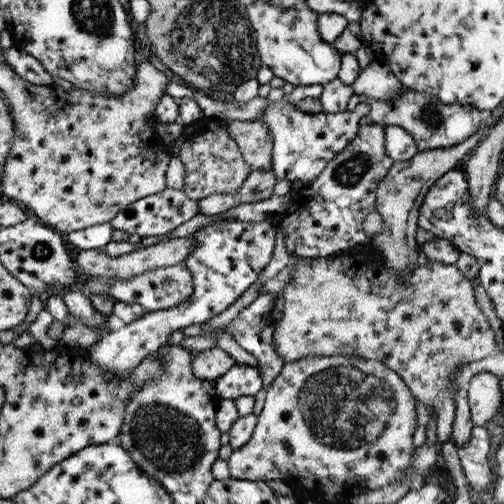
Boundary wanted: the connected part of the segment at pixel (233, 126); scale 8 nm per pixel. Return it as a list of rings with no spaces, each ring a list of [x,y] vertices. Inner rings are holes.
[[[258,120],[222,121],[229,138],[239,147],[241,156],[251,169],[269,169],[271,162],[271,136],[269,128]]]

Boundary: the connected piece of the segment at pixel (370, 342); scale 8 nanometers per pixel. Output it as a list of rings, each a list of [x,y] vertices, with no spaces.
[[[370,242],[353,245],[328,257],[309,257],[308,264],[295,265],[281,290],[283,306],[274,330],[274,347],[282,362],[334,355],[382,362],[401,377],[415,399],[430,406],[436,424],[436,440],[440,444],[451,436],[456,407],[454,396],[457,388],[450,387],[450,380],[454,378],[458,366],[498,352],[493,332],[475,303],[470,280],[461,274],[454,263],[430,261],[419,252],[421,246],[417,246],[416,263],[404,281],[396,281],[385,265],[381,266],[381,271],[377,270],[377,262],[371,262],[376,249],[373,247],[373,252],[369,252],[371,246],[366,245]]]

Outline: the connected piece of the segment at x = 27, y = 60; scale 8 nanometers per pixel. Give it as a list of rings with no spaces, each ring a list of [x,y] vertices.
[[[10,47],[3,49],[1,54],[3,60],[12,68],[17,76],[21,76],[25,82],[35,84],[35,86],[52,86],[52,78],[45,72],[44,68],[37,60],[33,59],[29,54],[17,48]]]

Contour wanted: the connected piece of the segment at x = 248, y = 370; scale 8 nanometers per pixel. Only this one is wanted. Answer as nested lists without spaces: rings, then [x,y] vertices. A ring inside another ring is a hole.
[[[234,364],[225,374],[214,380],[219,399],[233,401],[240,396],[253,396],[262,389],[262,378],[257,368]]]

